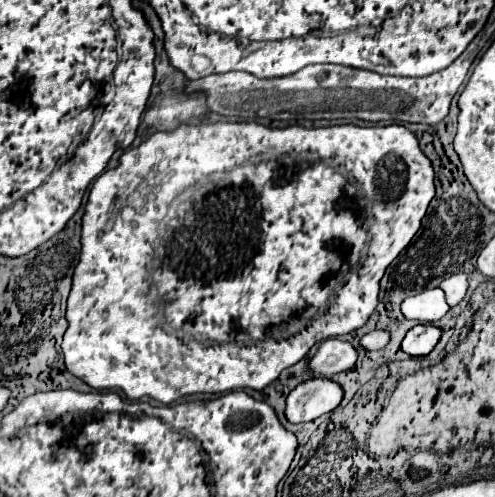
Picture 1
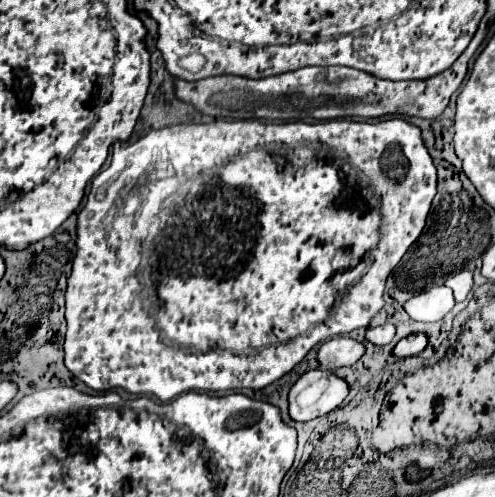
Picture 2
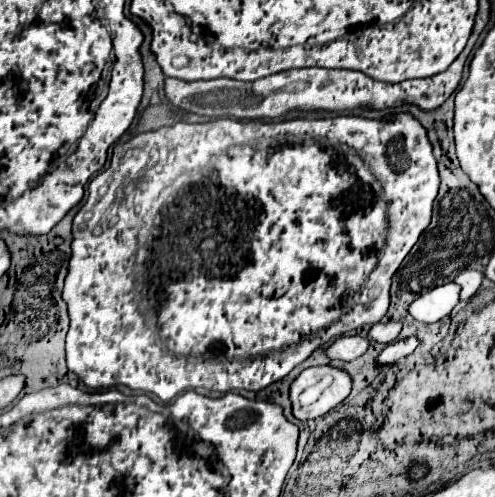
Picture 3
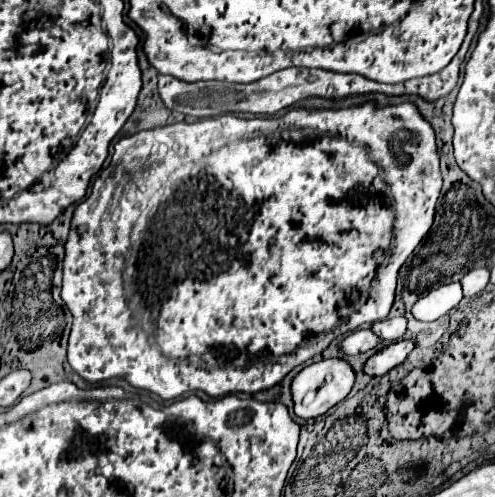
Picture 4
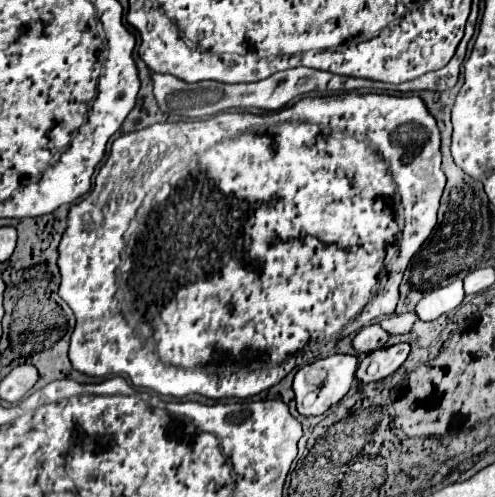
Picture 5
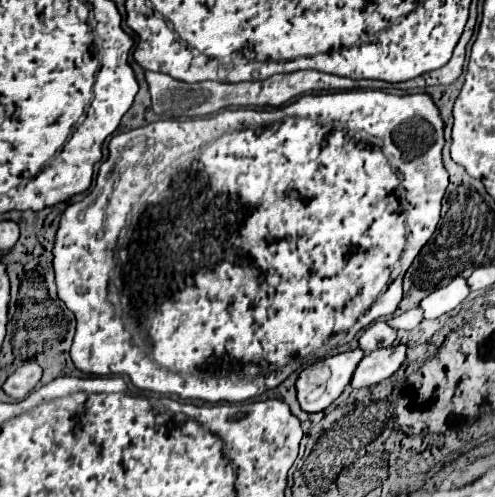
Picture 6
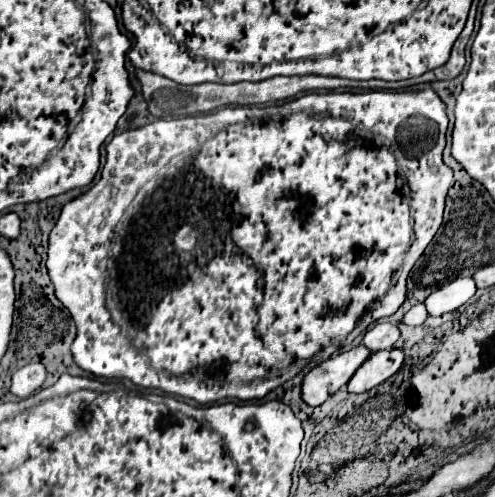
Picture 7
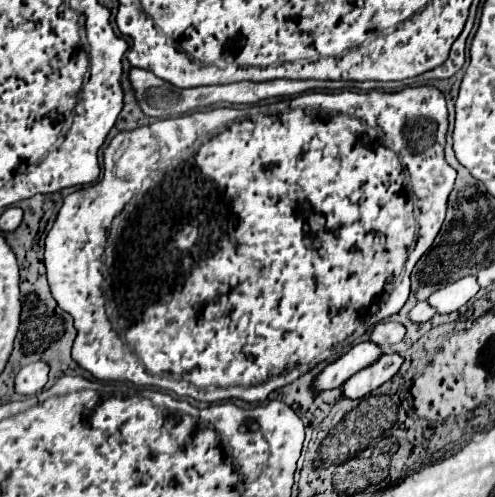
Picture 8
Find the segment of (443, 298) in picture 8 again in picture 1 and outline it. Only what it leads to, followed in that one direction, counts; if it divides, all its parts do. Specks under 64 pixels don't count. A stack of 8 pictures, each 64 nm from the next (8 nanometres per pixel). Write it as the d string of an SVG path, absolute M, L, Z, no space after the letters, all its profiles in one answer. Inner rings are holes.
M440 288L424 290L422 294L410 296L402 302L402 314L410 320L420 320L424 324L438 322L448 310L450 310L450 306Z

